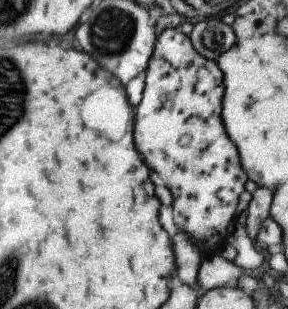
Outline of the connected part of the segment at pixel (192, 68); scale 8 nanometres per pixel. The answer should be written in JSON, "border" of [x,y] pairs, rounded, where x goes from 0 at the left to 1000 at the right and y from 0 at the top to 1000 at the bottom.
{"border":[[[569,91],[552,110],[542,113],[535,146],[500,220],[500,282],[493,291],[490,324],[465,350],[469,375],[469,414],[462,414],[462,460],[469,460],[469,479],[476,492],[497,505],[503,531],[566,583],[573,605],[583,608],[597,654],[594,667],[594,706],[615,731],[618,748],[656,754],[667,764],[667,777],[649,786],[628,786],[628,793],[653,793],[677,809],[701,816],[701,825],[743,819],[785,783],[785,738],[795,718],[816,715],[816,663],[823,660],[823,638],[844,618],[844,595],[851,595],[854,563],[844,563],[837,537],[830,537],[830,505],[823,505],[823,485],[816,469],[795,453],[788,430],[781,427],[771,392],[771,317],[774,278],[767,278],[767,233],[753,220],[753,204],[743,194],[715,191],[705,178],[694,178],[656,136],[649,117],[632,110],[608,91]]]}

